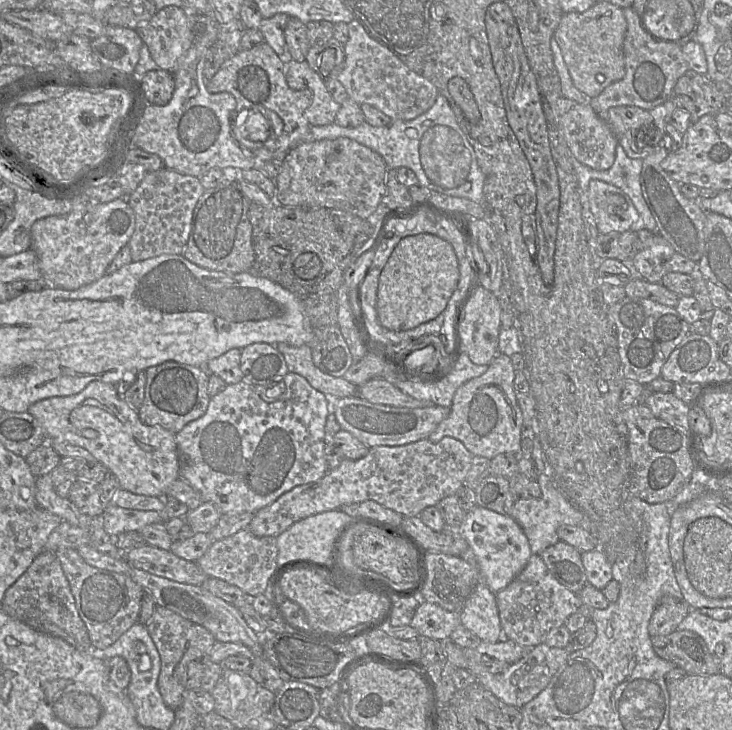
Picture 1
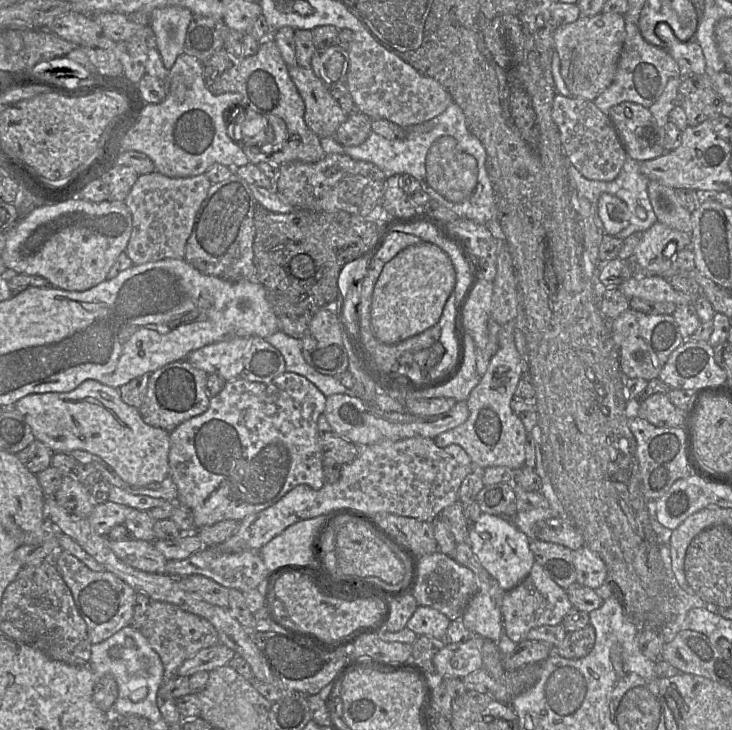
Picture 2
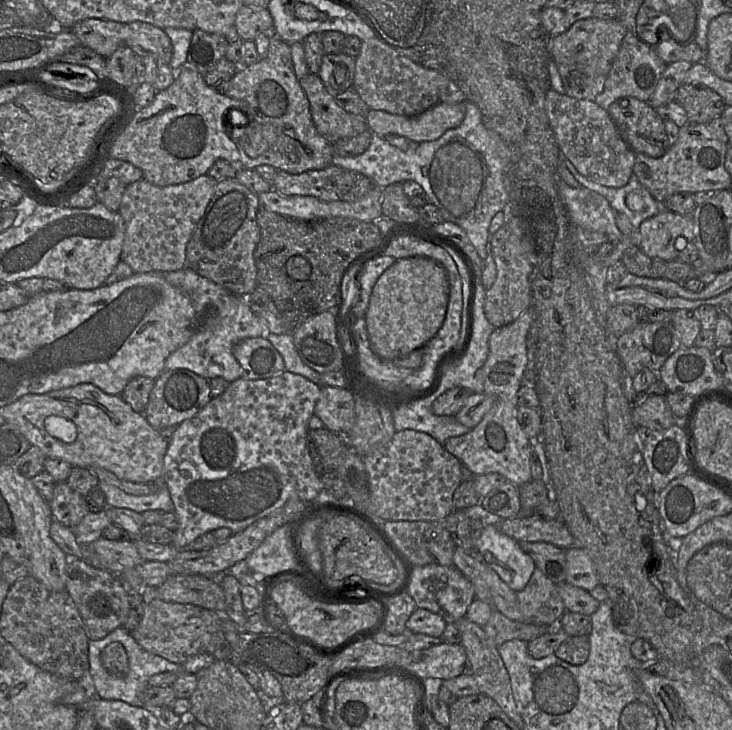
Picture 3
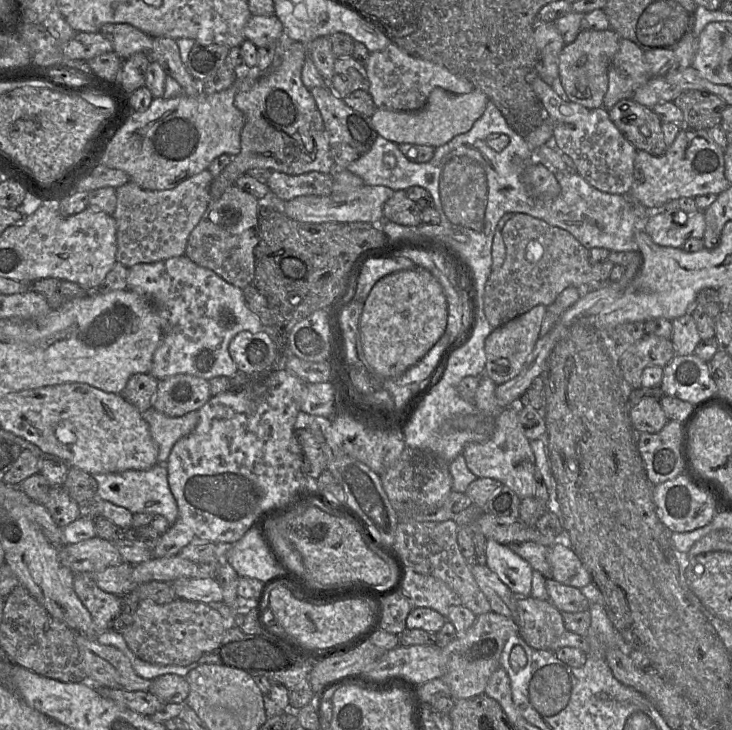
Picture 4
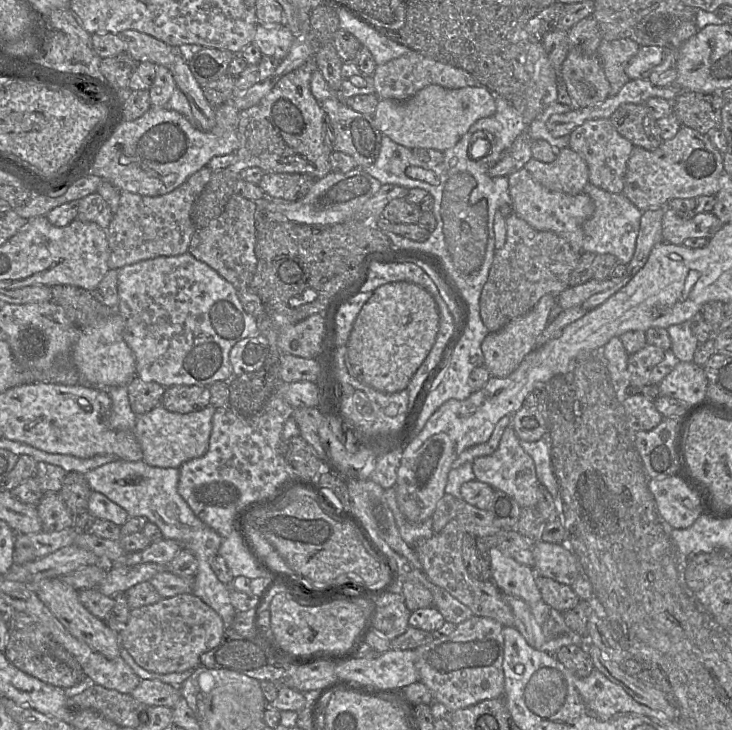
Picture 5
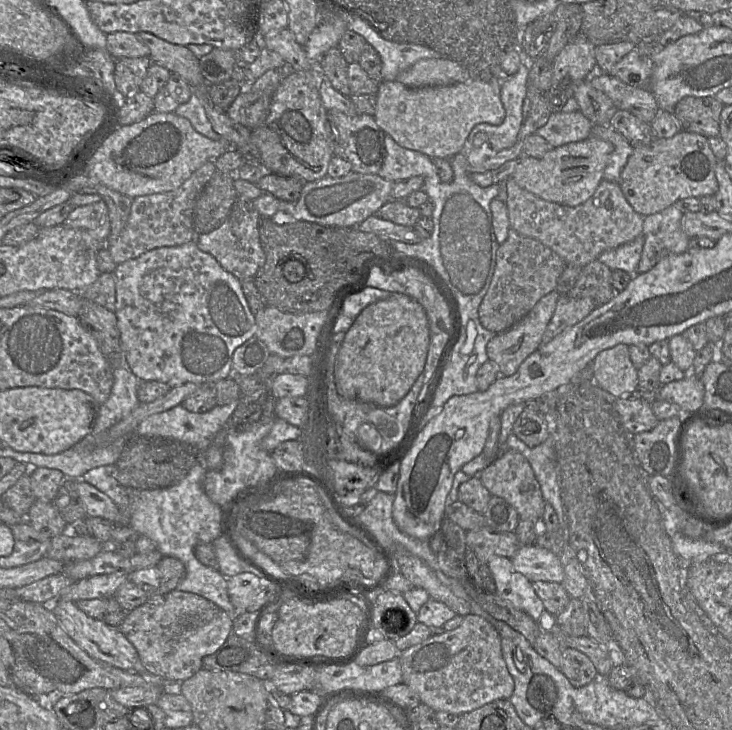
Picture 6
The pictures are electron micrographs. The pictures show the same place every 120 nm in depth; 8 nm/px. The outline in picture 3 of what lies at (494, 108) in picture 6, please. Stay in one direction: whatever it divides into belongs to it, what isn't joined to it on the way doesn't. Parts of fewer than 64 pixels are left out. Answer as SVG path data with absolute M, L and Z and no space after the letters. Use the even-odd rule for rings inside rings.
M439 103L416 116L369 110L365 116L368 129L379 137L396 134L416 142L433 141L447 130L458 127L465 117L463 104Z

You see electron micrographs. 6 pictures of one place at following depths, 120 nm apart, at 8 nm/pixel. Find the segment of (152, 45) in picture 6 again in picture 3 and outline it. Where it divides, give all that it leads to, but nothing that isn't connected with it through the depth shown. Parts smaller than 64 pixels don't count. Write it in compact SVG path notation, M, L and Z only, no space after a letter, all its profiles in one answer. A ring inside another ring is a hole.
M97 18L82 20L70 30L82 46L92 49L104 58L110 57L129 36L127 24Z

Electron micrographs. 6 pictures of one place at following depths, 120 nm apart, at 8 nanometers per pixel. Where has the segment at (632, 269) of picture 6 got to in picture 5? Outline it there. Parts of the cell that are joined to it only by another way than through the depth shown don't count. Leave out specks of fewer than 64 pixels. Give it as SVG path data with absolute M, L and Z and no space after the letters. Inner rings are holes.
M588 182L583 193L589 195L595 204L595 211L584 226L583 251L595 254L612 254L618 263L627 265L635 252L642 211L622 193L614 194Z

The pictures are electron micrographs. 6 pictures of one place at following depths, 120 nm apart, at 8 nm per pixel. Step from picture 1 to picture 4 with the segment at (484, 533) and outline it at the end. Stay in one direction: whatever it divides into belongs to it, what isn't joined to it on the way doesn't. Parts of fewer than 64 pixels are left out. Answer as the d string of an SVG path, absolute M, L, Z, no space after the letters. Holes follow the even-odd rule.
M488 539L486 542L486 566L498 576L512 593L530 596L533 569L508 545Z

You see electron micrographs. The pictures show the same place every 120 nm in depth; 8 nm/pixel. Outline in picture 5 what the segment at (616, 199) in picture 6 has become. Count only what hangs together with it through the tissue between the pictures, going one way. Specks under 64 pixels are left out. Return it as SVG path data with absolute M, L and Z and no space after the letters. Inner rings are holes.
M524 167L509 176L509 193L514 214L536 230L555 233L566 240L575 252L584 252L583 226L595 211L595 204L589 195L551 191L538 183Z

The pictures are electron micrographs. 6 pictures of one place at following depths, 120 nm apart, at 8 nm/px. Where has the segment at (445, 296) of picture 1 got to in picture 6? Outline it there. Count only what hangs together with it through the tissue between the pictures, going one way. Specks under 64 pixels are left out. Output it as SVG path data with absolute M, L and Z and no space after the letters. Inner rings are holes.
M391 293L389 297L365 307L346 332L334 367L336 389L344 398L382 407L397 404L422 373L430 345L429 321L423 306L414 298Z

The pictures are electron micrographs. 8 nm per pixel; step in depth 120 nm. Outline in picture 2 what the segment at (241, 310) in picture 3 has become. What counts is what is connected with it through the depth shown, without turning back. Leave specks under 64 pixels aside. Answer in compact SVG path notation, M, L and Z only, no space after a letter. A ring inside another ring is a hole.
M236 337L194 350L187 360L208 375L216 374L226 382L238 379L243 370L243 356L248 352L253 337Z

